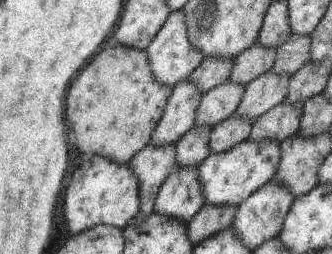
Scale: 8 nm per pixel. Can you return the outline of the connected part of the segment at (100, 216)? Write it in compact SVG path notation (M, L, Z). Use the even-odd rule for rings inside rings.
M93 155L81 165L77 175L67 187L65 217L71 235L78 234L95 224L107 224L123 229L134 221L141 209L140 181L129 163L111 161L105 156Z

